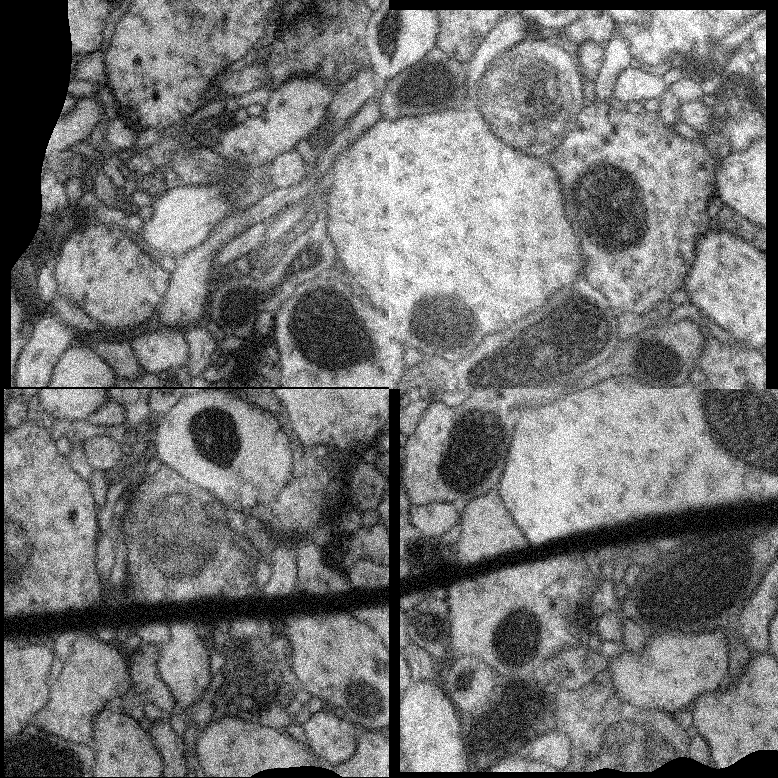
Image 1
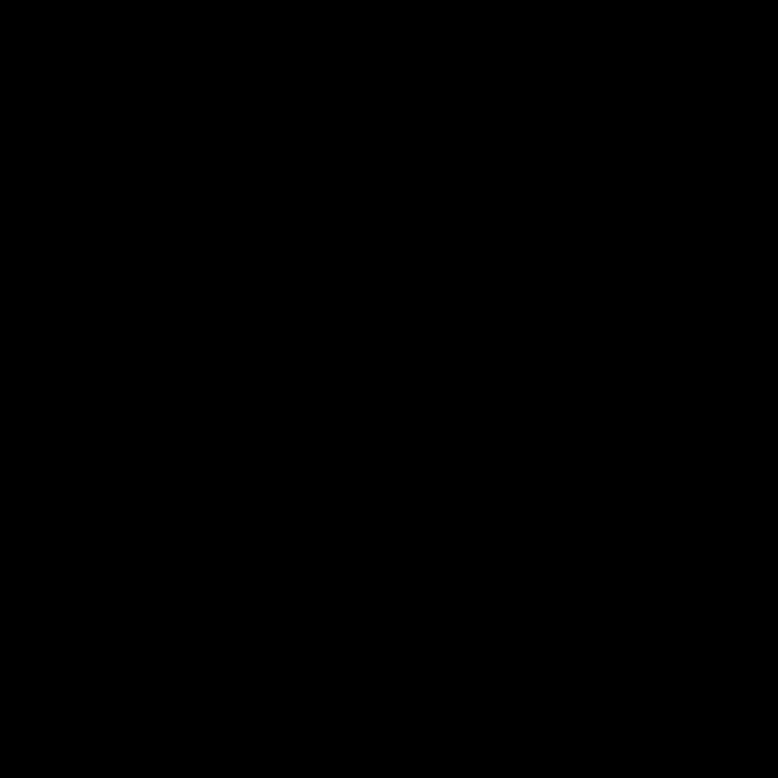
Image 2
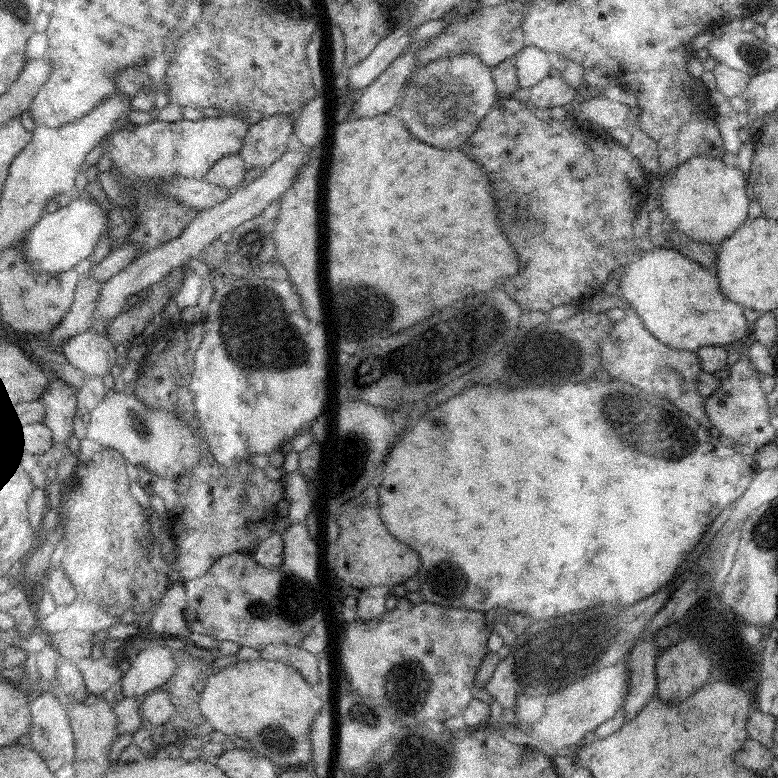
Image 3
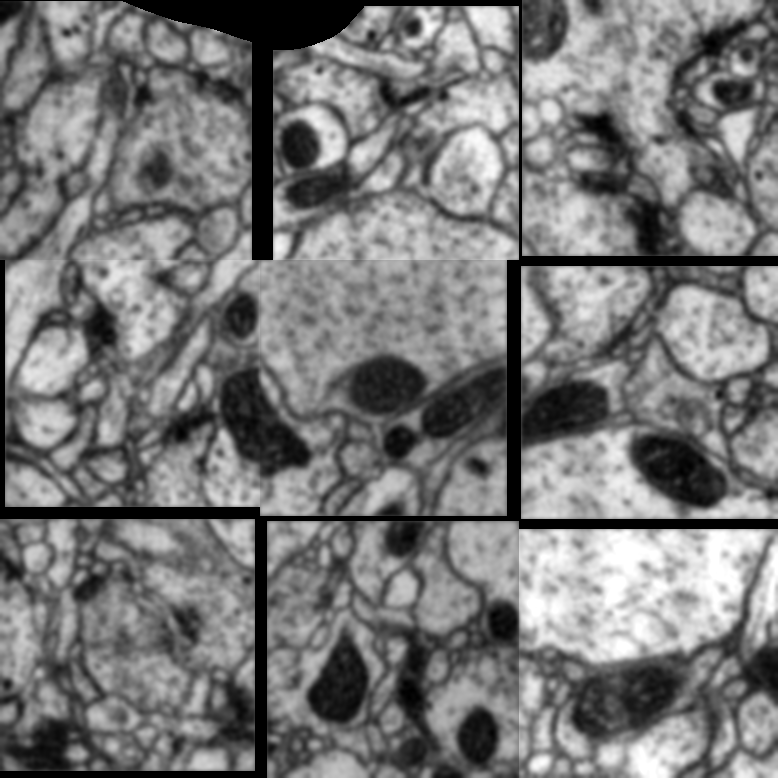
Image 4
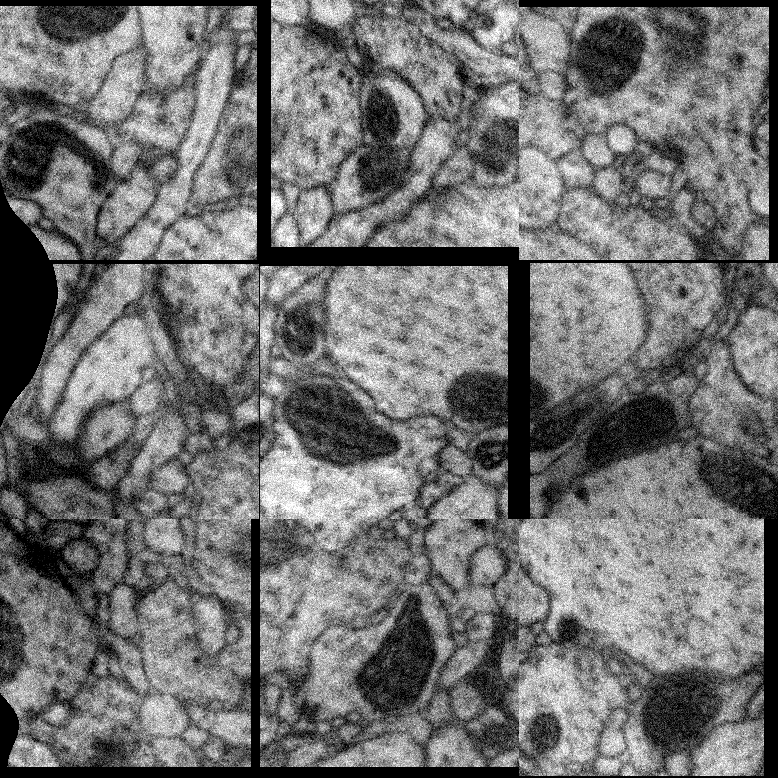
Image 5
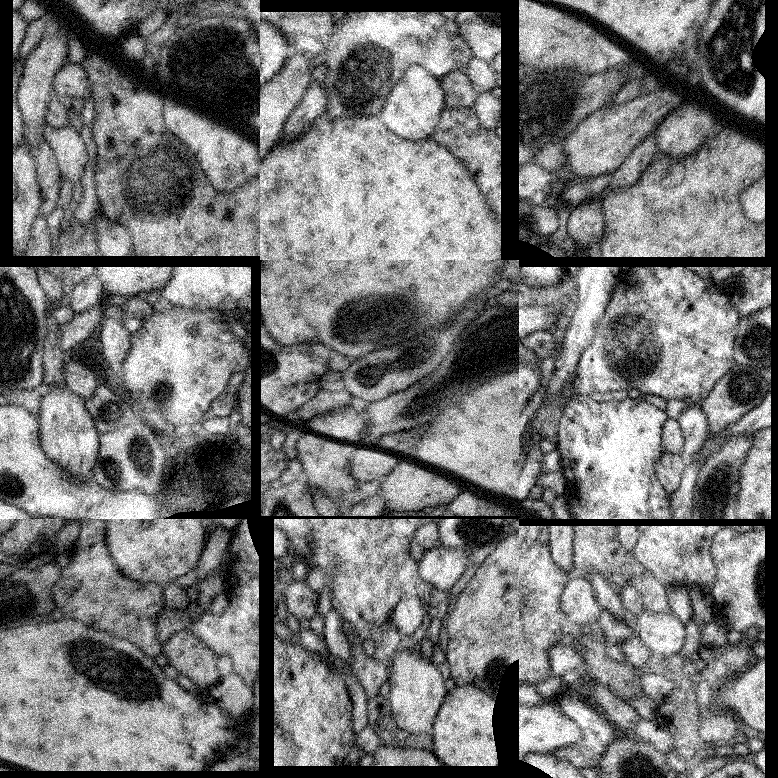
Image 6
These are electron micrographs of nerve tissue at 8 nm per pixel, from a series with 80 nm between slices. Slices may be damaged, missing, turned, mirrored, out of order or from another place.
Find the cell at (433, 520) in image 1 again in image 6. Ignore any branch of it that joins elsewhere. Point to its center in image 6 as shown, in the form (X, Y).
(374, 461)

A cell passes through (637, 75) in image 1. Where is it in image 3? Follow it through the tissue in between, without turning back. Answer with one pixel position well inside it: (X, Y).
(552, 92)

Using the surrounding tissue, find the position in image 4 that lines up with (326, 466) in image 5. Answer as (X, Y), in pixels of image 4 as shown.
(259, 467)

